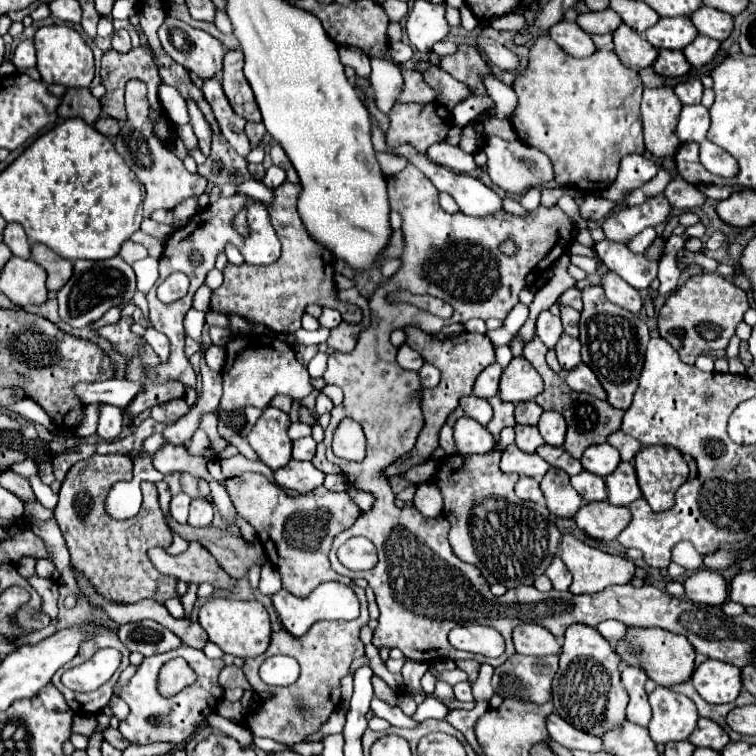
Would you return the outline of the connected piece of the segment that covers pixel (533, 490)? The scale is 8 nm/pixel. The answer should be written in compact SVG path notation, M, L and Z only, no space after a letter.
M519 478L519 482L515 484L515 494L521 498L521 500L531 500L531 502L541 502L543 500L543 492L539 488L539 482L533 480L533 478Z

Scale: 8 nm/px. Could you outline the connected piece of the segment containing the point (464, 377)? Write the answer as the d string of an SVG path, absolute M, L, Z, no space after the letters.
M407 326L405 328L405 334L407 334L407 346L411 346L413 350L417 350L425 362L441 368L441 382L437 384L437 388L433 390L423 390L421 392L421 408L425 412L425 428L423 432L419 434L417 438L417 444L413 448L413 452L407 452L405 456L401 456L401 460L393 462L389 468L385 468L385 476L399 476L403 474L405 470L409 470L411 466L415 464L421 464L425 462L431 452L437 448L437 436L439 436L439 430L441 426L445 424L447 416L459 406L459 398L465 396L465 394L471 394L473 390L473 384L475 384L475 378L481 374L481 370L485 370L489 364L495 362L495 348L491 344L491 340L485 336L485 334L475 334L475 332L461 332L453 338L445 338L445 340L439 340L431 334L425 334L423 330L419 328L413 328L413 326Z

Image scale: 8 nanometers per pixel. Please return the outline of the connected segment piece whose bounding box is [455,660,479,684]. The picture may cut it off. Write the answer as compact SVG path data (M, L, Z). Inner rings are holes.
M457 660L455 664L469 676L469 684L473 684L477 680L477 674L479 674L479 662L477 660Z

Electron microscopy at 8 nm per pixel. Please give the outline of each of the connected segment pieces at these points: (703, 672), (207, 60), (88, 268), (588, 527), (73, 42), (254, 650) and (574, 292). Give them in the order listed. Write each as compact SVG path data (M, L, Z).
M707 658L695 668L691 682L705 702L725 704L739 696L741 670L737 666Z
M167 18L165 24L159 28L159 40L163 44L163 50L175 60L179 62L181 66L185 66L187 70L195 72L201 80L207 80L207 78L221 78L221 72L223 72L223 54L225 54L225 46L215 40L211 34L203 32L203 30L197 30L197 28L191 28L189 24L181 22L181 20L175 20L175 18Z
M113 256L109 260L77 260L71 280L57 292L59 300L59 318L71 328L85 328L87 324L99 320L109 308L121 306L127 300L133 300L137 292L137 278L121 256Z
M607 500L589 502L579 508L575 522L591 538L611 542L631 522L631 512L625 506L613 506Z
M61 24L61 26L43 26L33 36L35 48L37 48L37 70L41 74L41 80L45 84L63 84L67 88L73 86L85 86L89 88L95 64L93 64L93 52L87 46L87 42L81 38L79 32L73 28Z
M209 598L199 610L199 624L207 630L209 640L215 642L225 654L239 658L261 656L271 638L269 614L257 600L229 600L229 598Z
M569 288L565 290L561 296L559 296L559 304L563 306L571 306L575 310L581 310L583 304L581 304L581 292L577 288Z

